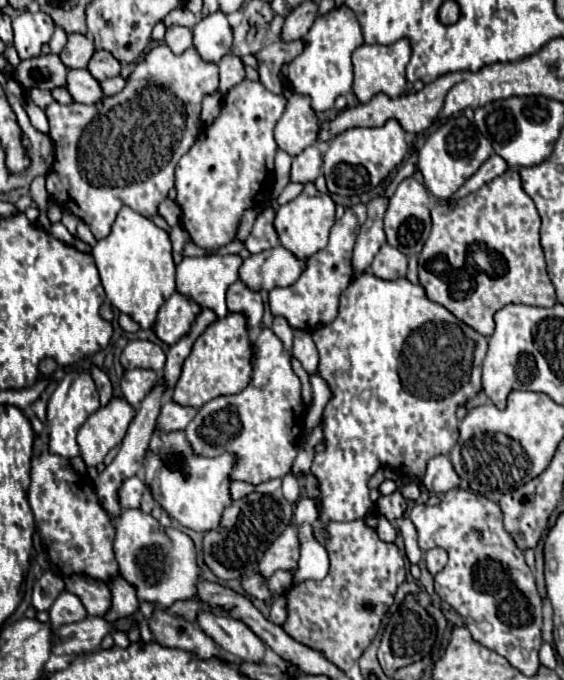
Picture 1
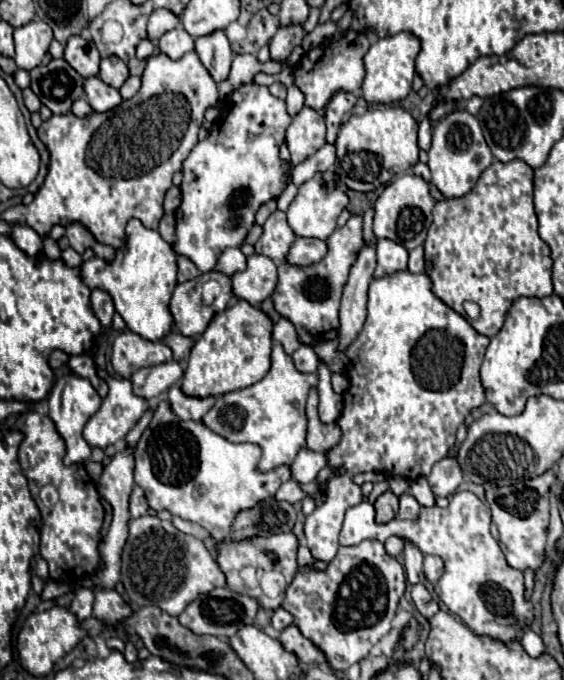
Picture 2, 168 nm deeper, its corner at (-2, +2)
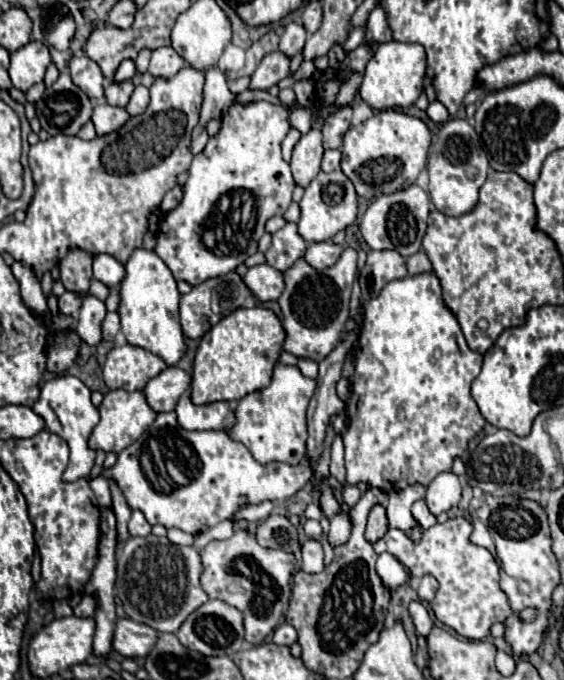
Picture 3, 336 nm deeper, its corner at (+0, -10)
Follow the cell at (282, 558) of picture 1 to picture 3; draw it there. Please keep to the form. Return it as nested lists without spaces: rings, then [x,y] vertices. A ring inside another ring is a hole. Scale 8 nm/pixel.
[[[235,532],[229,540],[223,542],[211,540],[199,554],[205,568],[201,576],[203,590],[209,594],[209,598],[217,598],[229,606],[239,608],[245,616],[245,640],[251,644],[261,644],[265,636],[275,630],[283,608],[289,602],[295,556],[285,550],[263,548],[247,532]],[[233,586],[243,590],[231,590]]]

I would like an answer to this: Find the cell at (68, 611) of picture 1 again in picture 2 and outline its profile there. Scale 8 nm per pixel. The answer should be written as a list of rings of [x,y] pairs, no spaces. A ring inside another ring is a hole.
[[[79,588],[79,590],[75,592],[75,598],[73,598],[69,610],[83,622],[83,620],[91,618],[91,606],[93,606],[93,600],[95,600],[93,590],[89,590],[89,588]]]

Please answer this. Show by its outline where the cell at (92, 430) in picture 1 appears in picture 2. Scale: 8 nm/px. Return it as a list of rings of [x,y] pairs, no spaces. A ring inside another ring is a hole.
[[[97,367],[97,374],[109,384],[109,394],[103,398],[101,408],[89,418],[89,422],[87,422],[87,426],[85,426],[85,430],[83,430],[83,436],[85,436],[85,440],[91,444],[91,448],[103,448],[103,450],[105,450],[109,444],[117,444],[119,440],[125,438],[125,434],[127,434],[127,432],[137,424],[137,420],[149,410],[149,402],[143,400],[141,396],[135,396],[135,394],[133,394],[131,380],[111,377],[100,367]]]

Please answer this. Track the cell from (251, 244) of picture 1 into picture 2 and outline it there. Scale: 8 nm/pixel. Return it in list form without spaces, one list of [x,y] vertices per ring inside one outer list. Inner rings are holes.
[[[275,210],[263,226],[263,236],[255,244],[255,252],[269,256],[275,262],[283,262],[295,238],[297,236],[295,232],[291,232],[285,212]]]

